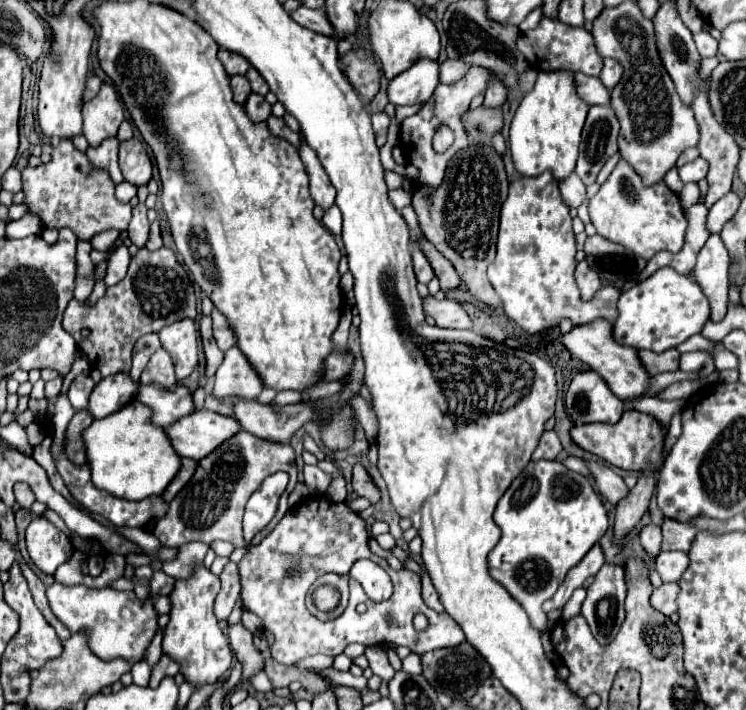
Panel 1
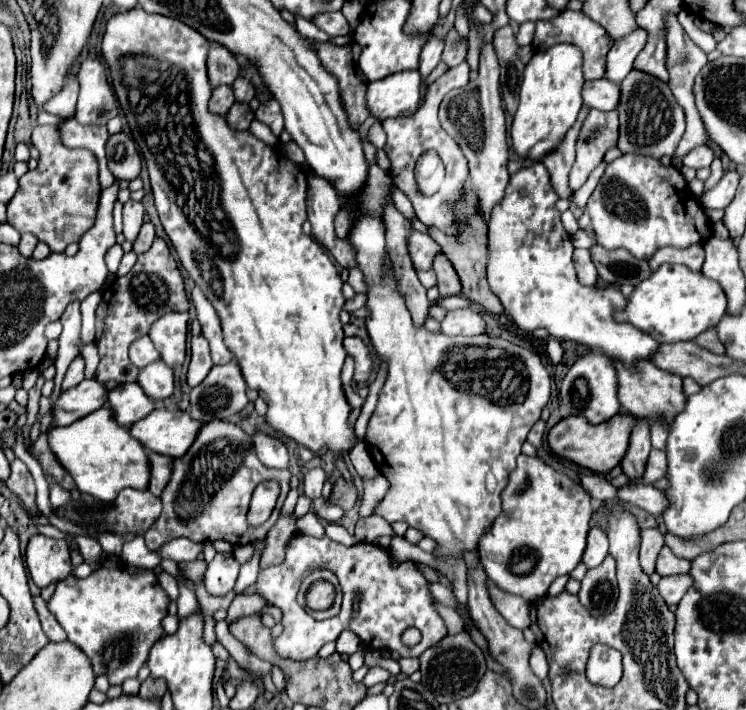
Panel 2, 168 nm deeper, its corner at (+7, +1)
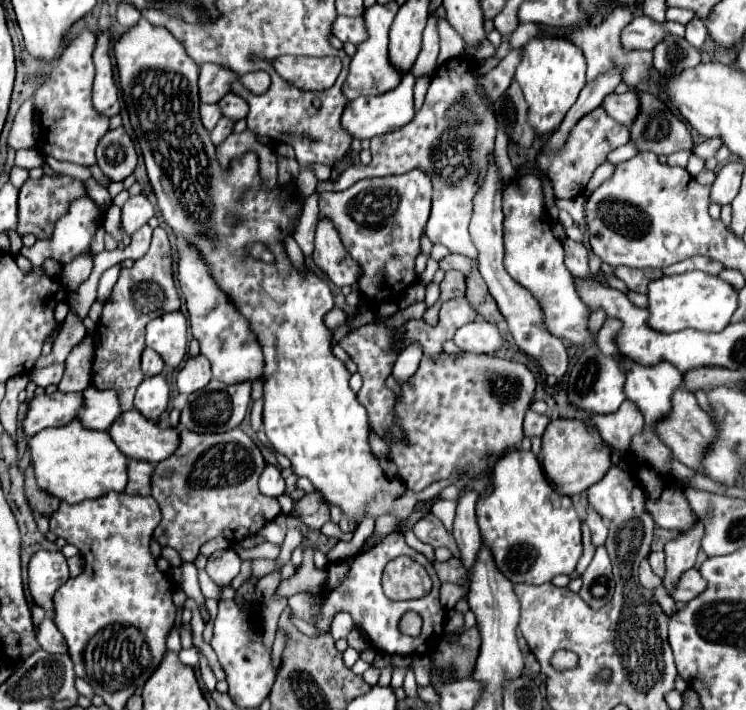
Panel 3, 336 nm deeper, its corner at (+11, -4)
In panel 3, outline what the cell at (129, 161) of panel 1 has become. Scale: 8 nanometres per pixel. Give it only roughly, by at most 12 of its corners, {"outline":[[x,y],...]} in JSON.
{"outline":[[124,127],[100,139],[96,159],[112,181],[124,181],[138,153]]}

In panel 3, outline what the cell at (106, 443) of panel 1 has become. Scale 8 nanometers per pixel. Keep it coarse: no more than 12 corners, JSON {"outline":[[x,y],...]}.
{"outline":[[78,419],[28,439],[36,483],[70,505],[124,491],[128,459]]}

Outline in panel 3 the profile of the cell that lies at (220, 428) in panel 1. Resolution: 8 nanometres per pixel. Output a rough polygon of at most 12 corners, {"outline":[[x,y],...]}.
{"outline":[[136,409],[108,427],[128,459],[164,461],[178,429],[160,429]]}

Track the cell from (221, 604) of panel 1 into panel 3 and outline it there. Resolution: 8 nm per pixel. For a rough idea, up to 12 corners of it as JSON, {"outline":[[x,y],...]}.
{"outline":[[234,549],[208,557],[206,573],[216,585],[228,585],[240,573]]}

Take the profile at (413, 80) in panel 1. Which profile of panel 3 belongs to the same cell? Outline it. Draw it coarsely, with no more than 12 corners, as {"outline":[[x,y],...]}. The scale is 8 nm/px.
{"outline":[[416,77],[346,105],[342,127],[356,139],[400,129],[414,117]]}

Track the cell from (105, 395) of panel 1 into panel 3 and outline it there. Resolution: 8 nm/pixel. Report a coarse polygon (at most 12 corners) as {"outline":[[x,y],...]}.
{"outline":[[42,393],[28,401],[22,421],[32,437],[68,425],[82,393]]}

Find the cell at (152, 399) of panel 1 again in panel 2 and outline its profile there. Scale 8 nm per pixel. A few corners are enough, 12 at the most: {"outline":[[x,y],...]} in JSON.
{"outline":[[138,382],[108,394],[118,424],[132,426],[156,408]]}

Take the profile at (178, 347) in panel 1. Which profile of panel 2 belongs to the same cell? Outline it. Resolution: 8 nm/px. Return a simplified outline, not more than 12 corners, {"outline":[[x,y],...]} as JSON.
{"outline":[[170,312],[148,334],[160,358],[186,358],[188,312]]}

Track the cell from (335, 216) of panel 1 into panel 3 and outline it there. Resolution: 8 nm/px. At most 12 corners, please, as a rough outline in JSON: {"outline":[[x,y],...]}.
{"outline":[[430,175],[320,195],[370,303],[398,299],[430,217]]}

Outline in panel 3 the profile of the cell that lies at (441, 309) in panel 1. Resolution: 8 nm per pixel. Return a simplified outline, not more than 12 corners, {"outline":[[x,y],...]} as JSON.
{"outline":[[476,319],[460,327],[462,351],[494,355],[504,339],[496,325]]}

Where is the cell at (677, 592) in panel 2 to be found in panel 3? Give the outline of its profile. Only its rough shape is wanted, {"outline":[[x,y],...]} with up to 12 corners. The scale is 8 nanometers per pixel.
{"outline":[[698,569],[682,575],[674,601],[692,601],[704,593],[706,581]]}

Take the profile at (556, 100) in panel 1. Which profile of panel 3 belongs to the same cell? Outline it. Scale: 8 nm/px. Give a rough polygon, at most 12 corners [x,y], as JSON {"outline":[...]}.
{"outline":[[560,35],[522,47],[516,81],[538,135],[586,85],[582,51]]}

